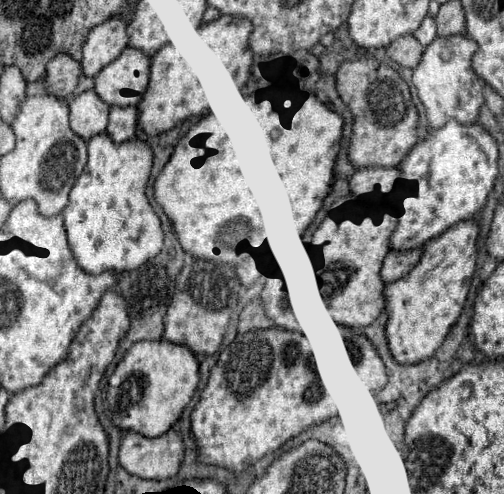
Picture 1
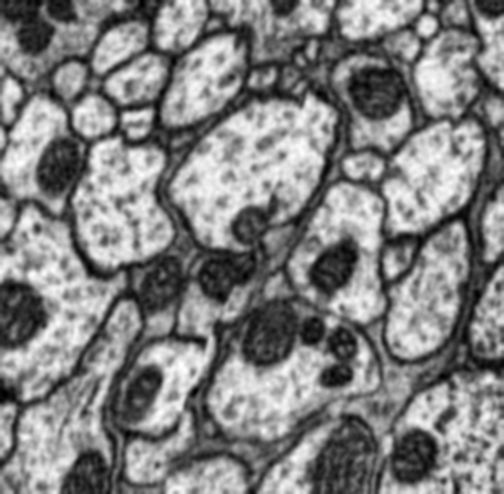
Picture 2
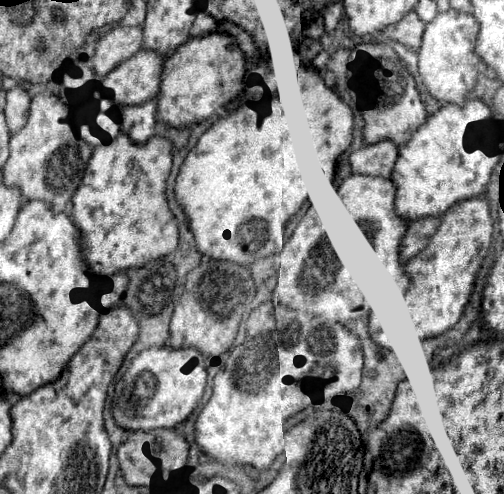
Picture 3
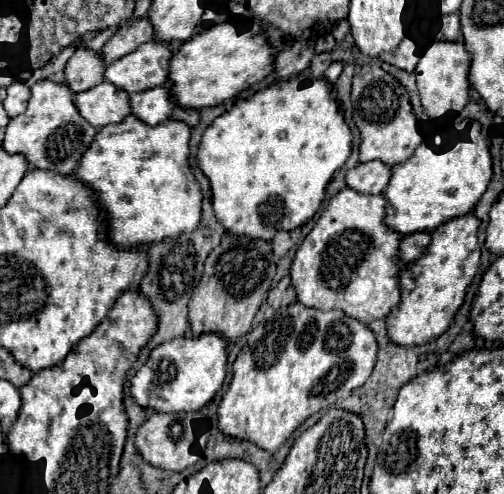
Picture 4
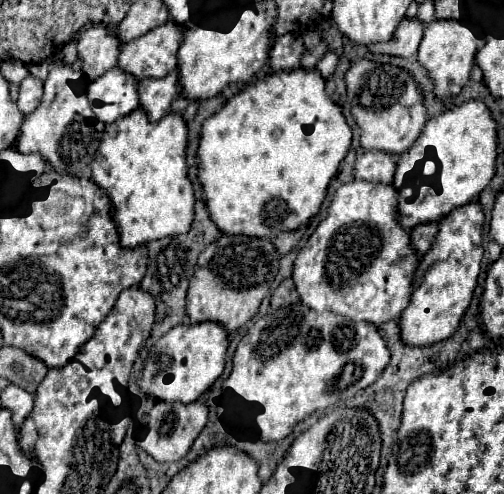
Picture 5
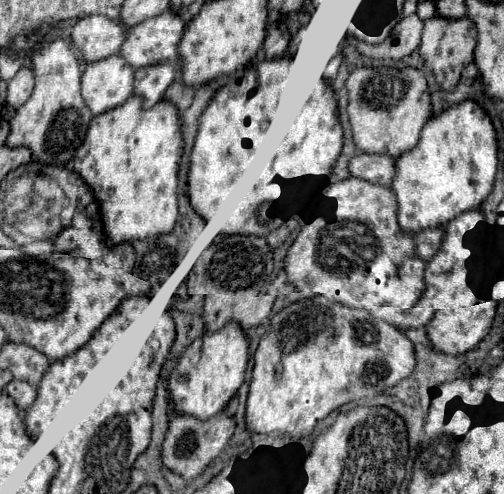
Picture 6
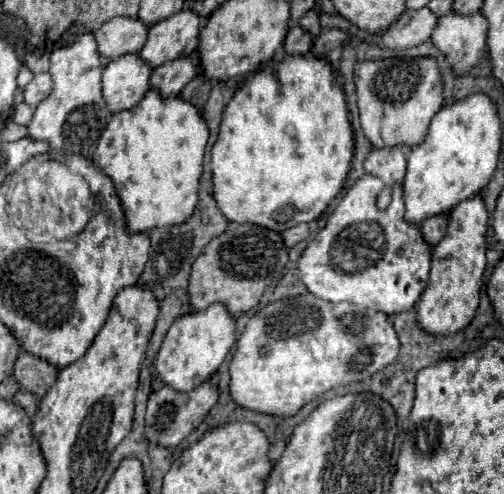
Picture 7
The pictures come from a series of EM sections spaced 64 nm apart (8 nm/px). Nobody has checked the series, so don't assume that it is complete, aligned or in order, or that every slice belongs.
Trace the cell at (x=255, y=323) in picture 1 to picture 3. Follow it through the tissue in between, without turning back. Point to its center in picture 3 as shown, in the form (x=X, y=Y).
(x=263, y=320)

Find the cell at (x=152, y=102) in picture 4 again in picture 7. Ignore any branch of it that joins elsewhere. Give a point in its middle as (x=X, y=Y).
(x=170, y=78)

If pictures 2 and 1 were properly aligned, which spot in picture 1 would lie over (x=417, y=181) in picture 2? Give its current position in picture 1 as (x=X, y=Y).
(x=435, y=182)

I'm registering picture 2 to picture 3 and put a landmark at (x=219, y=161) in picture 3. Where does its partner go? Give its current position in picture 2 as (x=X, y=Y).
(x=221, y=155)

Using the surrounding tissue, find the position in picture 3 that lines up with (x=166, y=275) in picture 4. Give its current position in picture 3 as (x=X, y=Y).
(x=150, y=289)

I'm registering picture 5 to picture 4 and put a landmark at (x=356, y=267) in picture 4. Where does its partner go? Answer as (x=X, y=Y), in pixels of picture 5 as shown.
(x=359, y=271)

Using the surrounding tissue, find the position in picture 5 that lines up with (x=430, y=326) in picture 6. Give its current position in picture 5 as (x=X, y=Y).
(x=410, y=312)

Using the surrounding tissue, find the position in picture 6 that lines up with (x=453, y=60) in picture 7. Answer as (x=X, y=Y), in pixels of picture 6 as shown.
(x=443, y=62)

